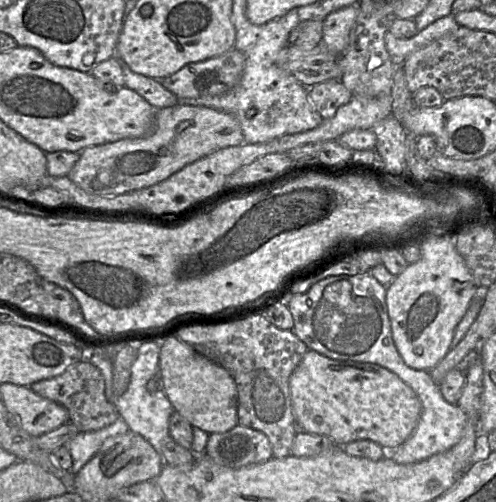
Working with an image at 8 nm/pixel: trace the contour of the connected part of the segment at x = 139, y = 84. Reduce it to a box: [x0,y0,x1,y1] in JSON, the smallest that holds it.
[120,63,178,110]

